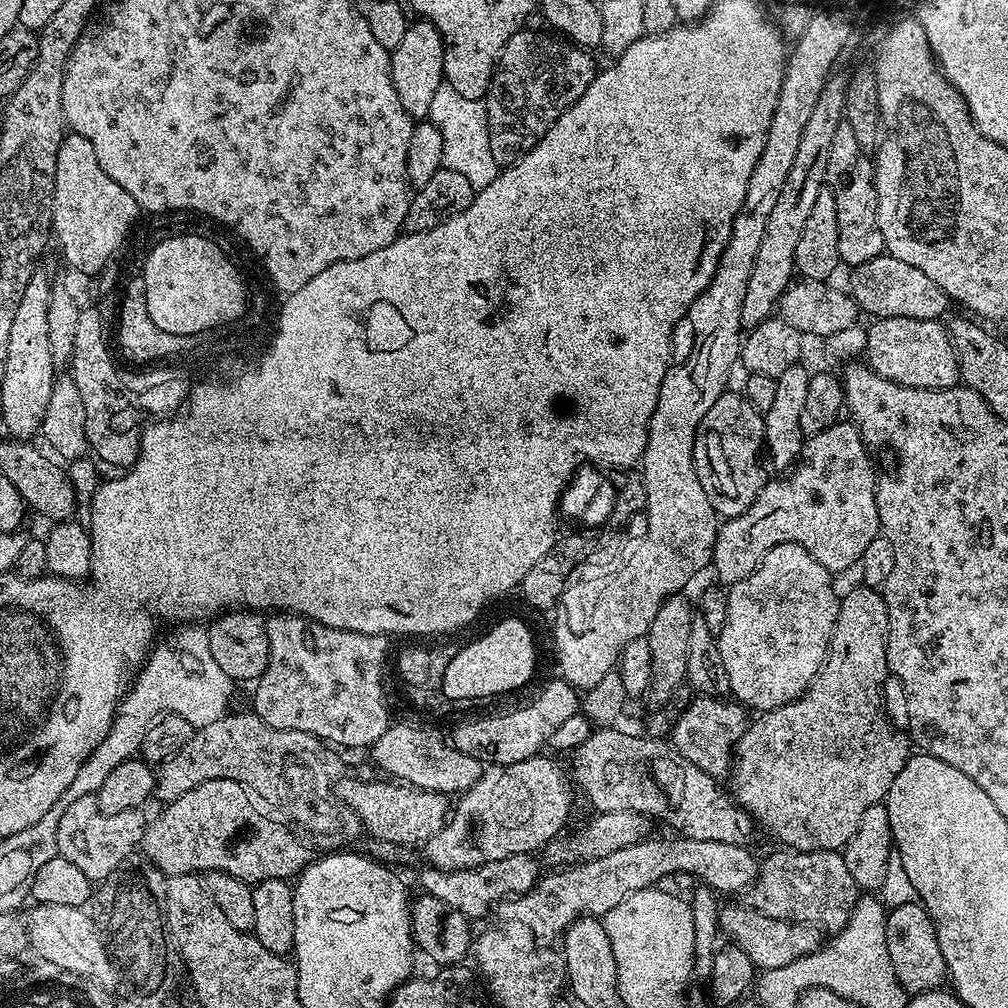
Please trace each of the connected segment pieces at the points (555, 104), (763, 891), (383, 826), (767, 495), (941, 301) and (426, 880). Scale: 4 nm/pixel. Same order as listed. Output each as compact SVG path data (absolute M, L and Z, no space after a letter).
M518 31L512 35L510 42L506 42L506 46L500 52L500 59L496 62L496 68L492 71L488 95L483 99L490 130L490 154L494 154L494 162L497 166L515 164L516 161L521 160L540 141L540 137L547 134L548 127L575 100L586 94L586 86L590 86L598 71L598 65L592 61L591 51L578 48L567 39L549 34L547 31L544 31L545 33L528 31Z
M830 850L779 851L759 861L756 881L746 893L747 906L772 918L788 920L791 924L811 924L824 934L843 930L862 896L843 855Z
M351 774L340 777L338 795L340 801L354 814L358 814L361 829L371 839L385 840L405 846L422 846L438 830L442 830L450 816L450 800L442 792L423 792L411 784L393 782L388 778L380 780L355 780Z
M837 422L822 430L822 434L807 437L800 458L791 471L776 478L780 480L769 479L748 509L737 516L727 517L717 527L710 565L711 571L716 571L717 578L721 580L717 581L724 586L742 582L742 578L749 576L762 558L766 558L766 554L779 544L802 546L802 550L818 558L818 562L822 562L822 566L833 574L844 572L847 568L855 569L866 546L870 546L870 542L881 535L876 501L878 471L872 465L871 455L873 453L860 437L860 431L851 422Z
M885 254L866 264L855 265L851 272L850 295L856 301L861 313L868 315L869 312L872 318L940 320L949 315L950 301L942 286L938 286L938 282L933 282L931 278L926 278L922 270L902 262L902 258Z
M514 854L510 858L502 858L498 862L486 862L477 868L463 868L453 872L442 872L439 868L425 867L420 876L420 884L427 895L442 898L446 906L458 910L463 916L475 918L488 907L499 905L505 898L521 896L531 890L538 879L536 872L537 857L532 854Z

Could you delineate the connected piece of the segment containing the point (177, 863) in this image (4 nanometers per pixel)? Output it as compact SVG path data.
M207 780L194 786L194 790L186 790L186 794L171 801L165 808L168 809L153 824L151 821L147 825L142 852L147 859L161 865L167 877L225 872L249 886L255 886L270 878L291 881L299 877L310 863L309 845L289 825L261 811L248 789L236 780Z

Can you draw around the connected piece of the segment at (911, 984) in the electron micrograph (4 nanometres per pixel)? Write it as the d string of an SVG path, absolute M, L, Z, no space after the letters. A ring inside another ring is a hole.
M919 902L900 904L888 912L886 950L890 950L890 963L894 966L894 974L898 974L898 982L909 994L937 991L943 985L940 983L948 980L946 958L942 958L942 946L938 946L936 927Z

